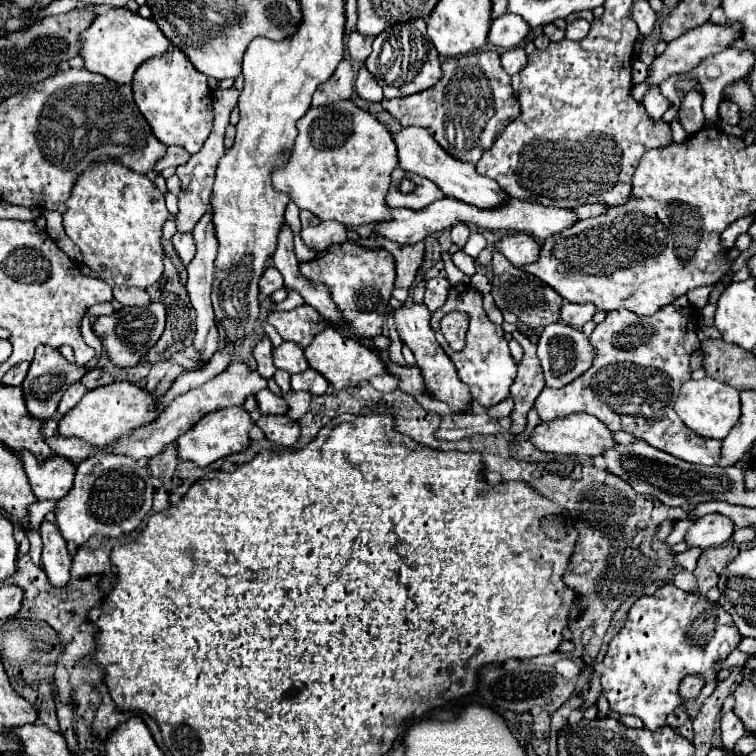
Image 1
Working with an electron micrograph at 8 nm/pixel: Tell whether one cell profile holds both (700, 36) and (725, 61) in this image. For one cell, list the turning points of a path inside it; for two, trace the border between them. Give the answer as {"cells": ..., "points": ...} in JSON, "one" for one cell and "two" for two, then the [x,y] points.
{"cells":"two","points":[[659,86],[672,76],[695,69],[705,57],[721,53],[721,51],[732,46]]}

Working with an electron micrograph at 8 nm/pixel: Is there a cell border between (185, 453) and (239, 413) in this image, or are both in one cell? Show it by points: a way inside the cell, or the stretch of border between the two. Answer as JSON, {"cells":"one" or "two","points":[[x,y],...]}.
{"cells":"one","points":[[201,445]]}

